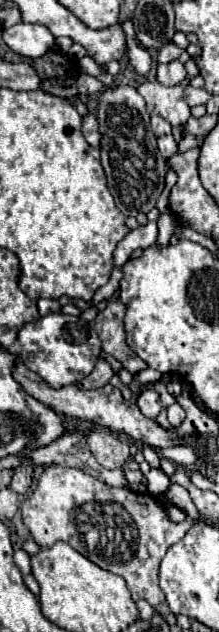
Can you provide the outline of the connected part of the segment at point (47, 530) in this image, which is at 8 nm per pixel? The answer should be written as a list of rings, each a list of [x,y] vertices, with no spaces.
[[[57,464],[47,466],[43,470],[43,474],[37,482],[37,488],[23,500],[21,514],[23,514],[25,528],[31,532],[31,536],[35,538],[35,542],[41,548],[49,548],[57,540],[71,544],[79,554],[83,554],[85,558],[95,562],[99,568],[113,572],[117,576],[123,576],[129,592],[131,592],[131,598],[135,602],[139,602],[143,598],[153,608],[157,608],[159,604],[165,604],[165,594],[157,582],[157,570],[159,570],[161,558],[195,524],[195,520],[191,516],[187,516],[183,522],[173,522],[167,516],[163,504],[149,492],[135,492],[131,488],[115,488],[83,470],[65,468],[65,466],[57,466]]]

